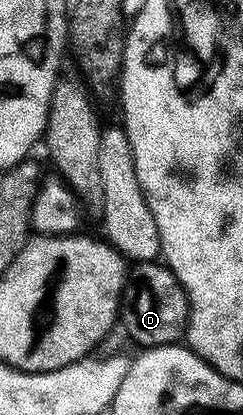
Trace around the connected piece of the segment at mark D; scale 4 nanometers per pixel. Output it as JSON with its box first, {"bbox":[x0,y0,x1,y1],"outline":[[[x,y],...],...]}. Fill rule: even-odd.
{"bbox":[119,260,189,349],"outline":[[[151,260],[132,266],[131,272],[128,274],[125,282],[125,290],[121,292],[119,325],[120,328],[125,328],[126,335],[141,349],[154,349],[155,347],[163,347],[164,345],[175,345],[188,334],[189,297],[179,283],[179,279],[168,265]]]}

